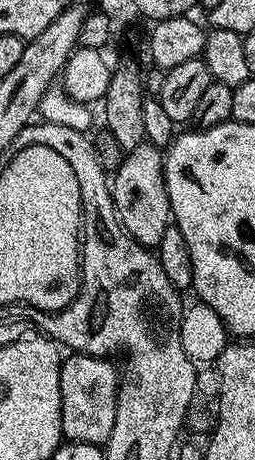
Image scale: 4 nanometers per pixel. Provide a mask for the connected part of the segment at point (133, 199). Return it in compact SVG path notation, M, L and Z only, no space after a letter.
M145 144L127 151L123 157L124 159L121 160L120 167L117 168L116 174L114 170L110 178L116 215L120 217L124 231L126 231L139 246L149 248L159 247L162 236L168 231L172 216L170 200L166 192L166 180L164 179L164 154L162 153L161 147Z

